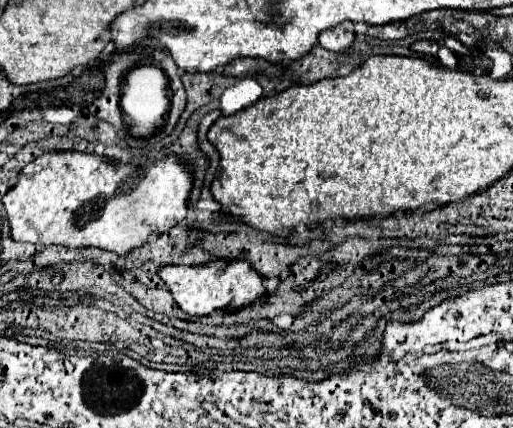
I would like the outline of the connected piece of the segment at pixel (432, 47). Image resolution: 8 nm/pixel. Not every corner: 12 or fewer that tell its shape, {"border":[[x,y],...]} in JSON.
{"border":[[422,39],[412,43],[416,53],[437,58],[440,45],[434,39]]}

